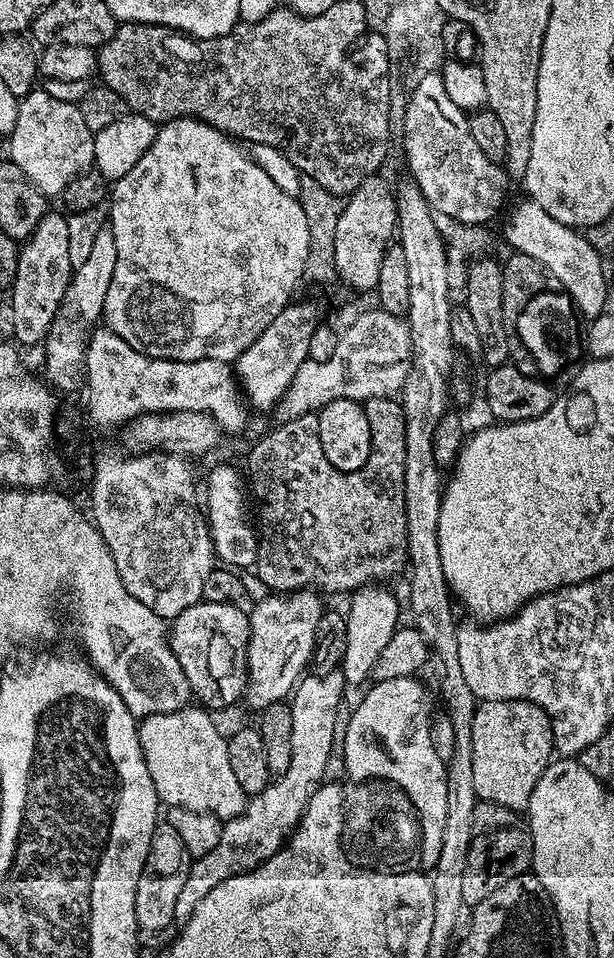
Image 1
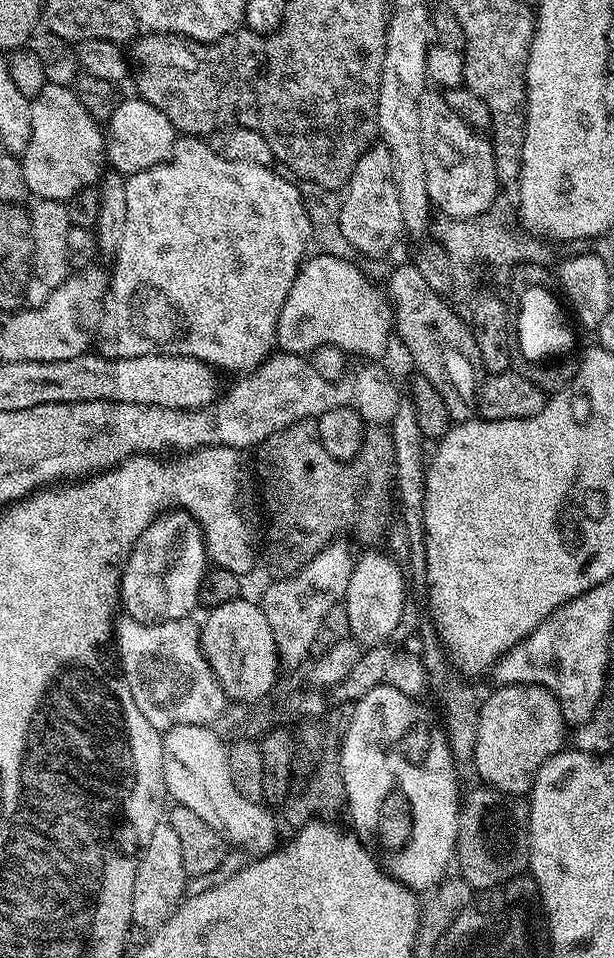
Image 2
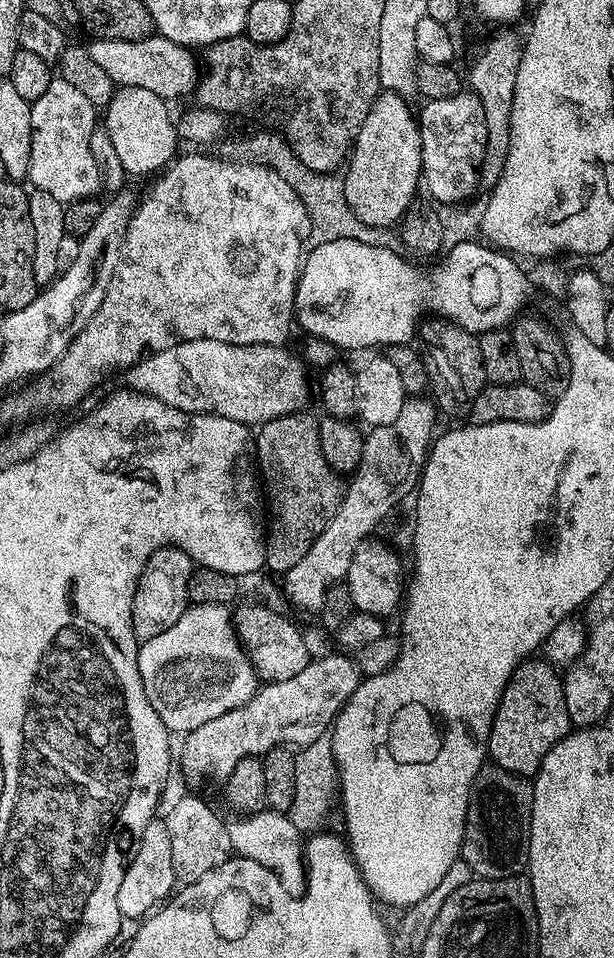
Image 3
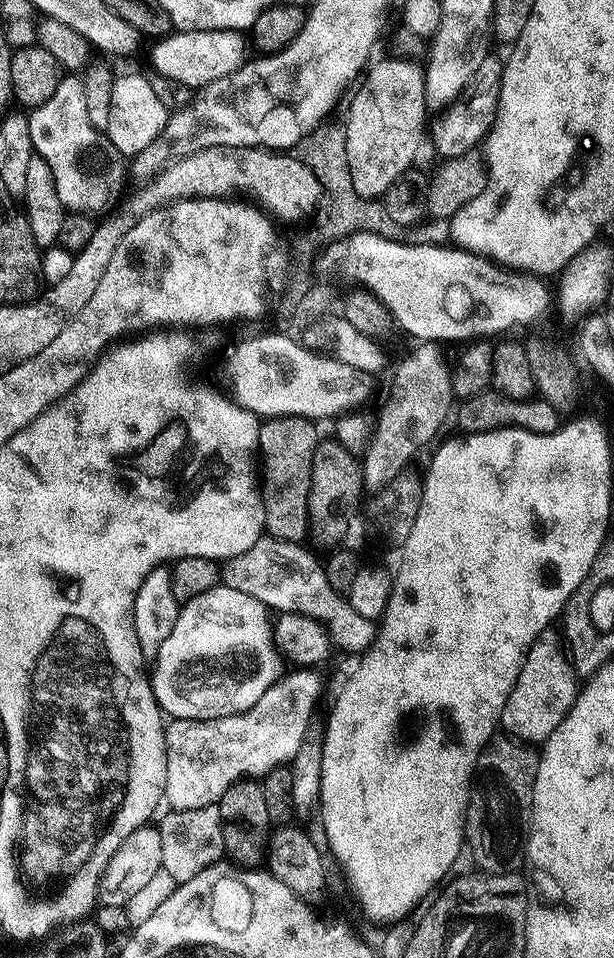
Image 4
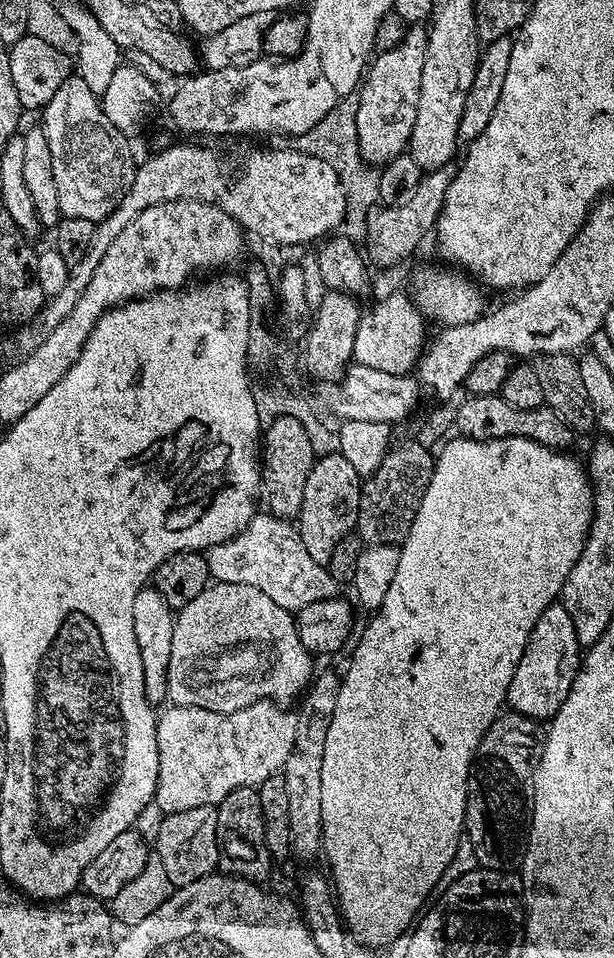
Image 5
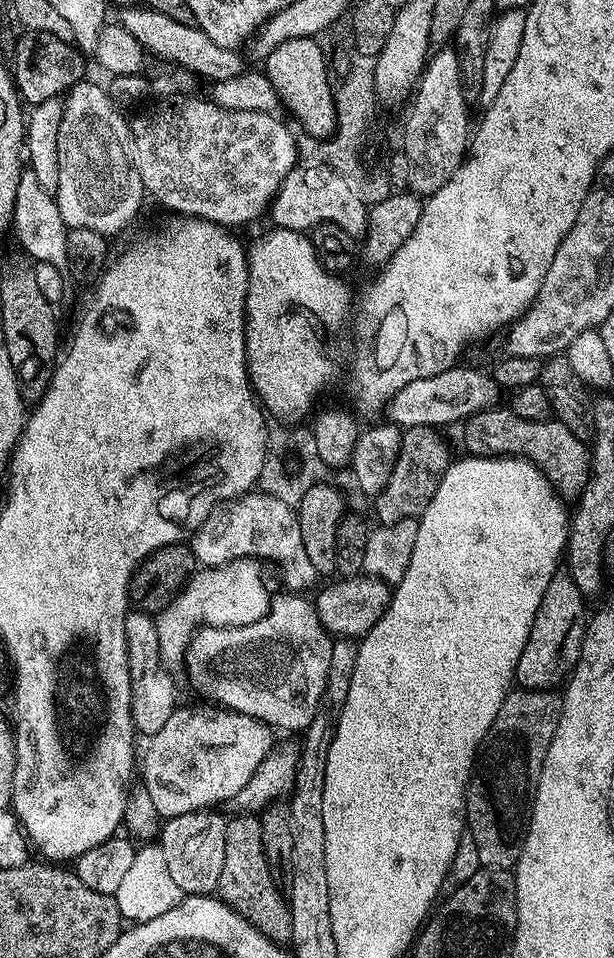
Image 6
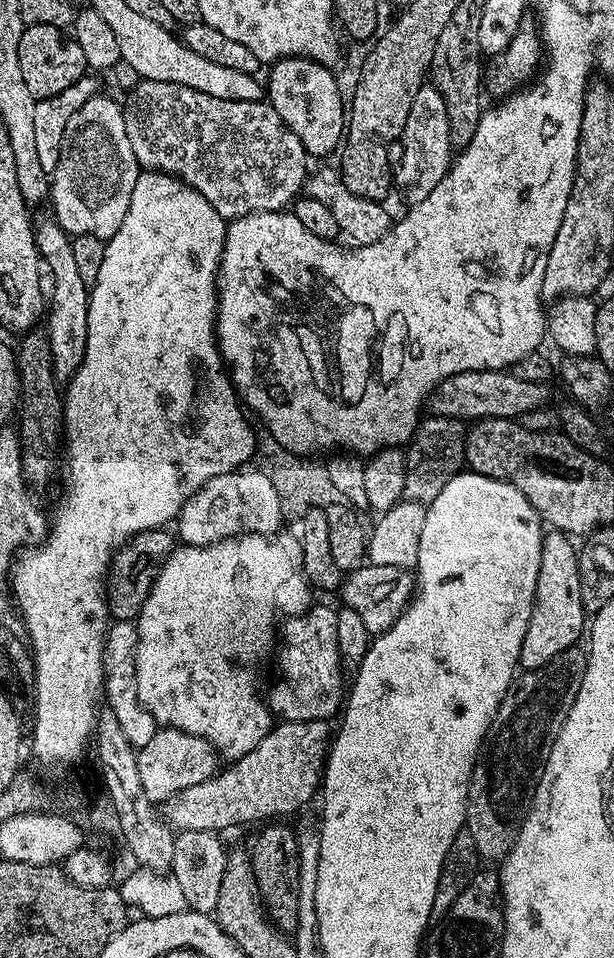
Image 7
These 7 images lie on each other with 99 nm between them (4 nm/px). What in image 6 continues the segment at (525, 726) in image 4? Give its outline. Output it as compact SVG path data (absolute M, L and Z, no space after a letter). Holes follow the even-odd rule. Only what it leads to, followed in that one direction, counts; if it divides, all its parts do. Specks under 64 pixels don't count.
M567 574L553 576L550 586L546 586L546 594L542 594L542 602L536 611L526 646L522 650L522 658L518 658L516 663L515 683L521 689L543 692L555 689L555 684L565 683L566 677L580 661L580 647L586 627L584 602L585 595L580 593L578 586Z

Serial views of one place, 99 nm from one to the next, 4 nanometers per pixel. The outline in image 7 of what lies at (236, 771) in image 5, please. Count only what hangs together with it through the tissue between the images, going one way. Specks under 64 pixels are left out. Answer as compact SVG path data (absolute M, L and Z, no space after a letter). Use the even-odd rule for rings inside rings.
M161 727L146 746L138 749L136 757L142 788L146 790L146 798L153 802L163 802L190 786L198 786L198 782L206 782L206 778L215 776L218 771L218 753L212 744L206 742L206 738L177 728Z

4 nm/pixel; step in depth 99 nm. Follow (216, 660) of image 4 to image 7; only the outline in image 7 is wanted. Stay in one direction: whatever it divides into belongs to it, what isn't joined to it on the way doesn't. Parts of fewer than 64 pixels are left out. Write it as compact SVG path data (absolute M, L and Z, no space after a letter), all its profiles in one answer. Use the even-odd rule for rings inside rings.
M320 602L313 603L312 607L307 612L303 612L300 616L289 616L283 621L282 624L282 635L278 640L278 656L280 652L280 676L284 680L280 680L272 688L272 693L267 693L266 699L268 701L269 708L272 709L273 713L277 717L283 718L284 720L326 720L331 721L333 717L341 711L342 705L346 700L346 680L344 684L344 670L346 671L345 665L342 663L342 657L339 652L338 644L338 616L337 609L327 608L326 605L320 604Z

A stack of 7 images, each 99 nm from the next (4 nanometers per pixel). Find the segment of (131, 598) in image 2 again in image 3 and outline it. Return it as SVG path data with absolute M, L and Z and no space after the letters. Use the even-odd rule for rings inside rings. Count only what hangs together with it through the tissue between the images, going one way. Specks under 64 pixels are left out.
M165 546L158 549L146 562L136 583L136 593L132 599L132 632L137 641L143 642L162 634L190 606L188 580L194 571L194 561L181 548Z

